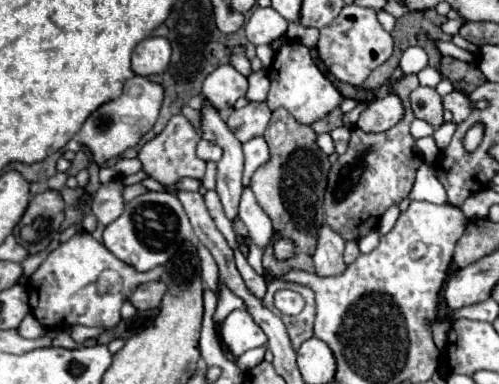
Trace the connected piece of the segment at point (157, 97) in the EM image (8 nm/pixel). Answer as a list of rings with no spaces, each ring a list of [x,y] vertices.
[[[133,76],[131,80],[125,82],[123,92],[117,100],[113,98],[113,100],[105,102],[85,120],[85,124],[77,132],[77,140],[81,144],[85,144],[89,150],[91,150],[91,146],[89,146],[91,142],[99,142],[101,148],[99,150],[95,148],[97,164],[107,162],[107,158],[121,156],[127,148],[135,146],[143,138],[145,132],[149,132],[155,126],[155,122],[159,118],[159,110],[163,106],[163,96],[165,96],[165,90],[161,84],[151,82],[143,76]]]

